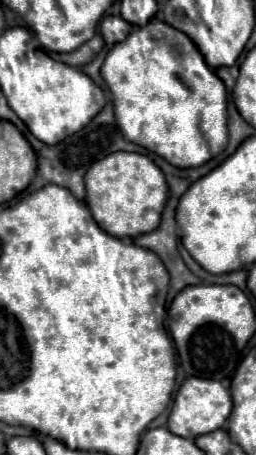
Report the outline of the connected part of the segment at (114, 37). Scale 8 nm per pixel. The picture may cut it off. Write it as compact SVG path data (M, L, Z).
M105 16L101 20L101 34L107 46L123 42L131 32L131 24L121 16Z

